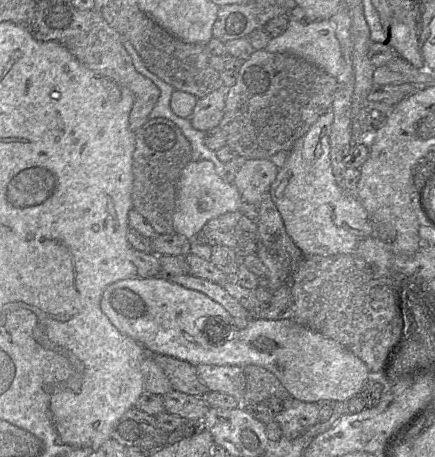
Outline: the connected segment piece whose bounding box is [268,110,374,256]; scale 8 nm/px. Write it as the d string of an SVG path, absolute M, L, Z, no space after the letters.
M328 110L295 141L286 163L278 169L277 176L268 191L281 214L288 235L304 256L350 254L355 251L360 240L374 234L374 226L366 209L355 194L347 193L338 185L333 174L330 160L332 122L333 112Z

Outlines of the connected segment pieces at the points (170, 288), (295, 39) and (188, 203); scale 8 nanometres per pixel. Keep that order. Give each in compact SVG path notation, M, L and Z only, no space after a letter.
M136 276L112 283L105 288L100 306L110 322L121 333L141 344L148 354L175 357L194 366L200 364L261 366L272 372L293 398L303 402L348 402L359 395L361 388L371 377L367 365L360 358L331 338L291 319L236 319L222 305L204 293L176 284L166 276L151 278Z
M330 19L302 24L289 20L286 31L271 38L265 50L298 56L337 78L343 69L343 57Z
M209 160L190 161L182 170L177 183L176 205L173 213L174 233L193 239L211 219L228 212L239 211L243 199L234 186L222 180Z

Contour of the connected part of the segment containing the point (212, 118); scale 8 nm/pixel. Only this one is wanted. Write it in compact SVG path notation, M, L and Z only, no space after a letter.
M225 87L214 90L202 98L198 98L189 117L192 126L196 130L203 132L219 126L224 115L225 103Z

